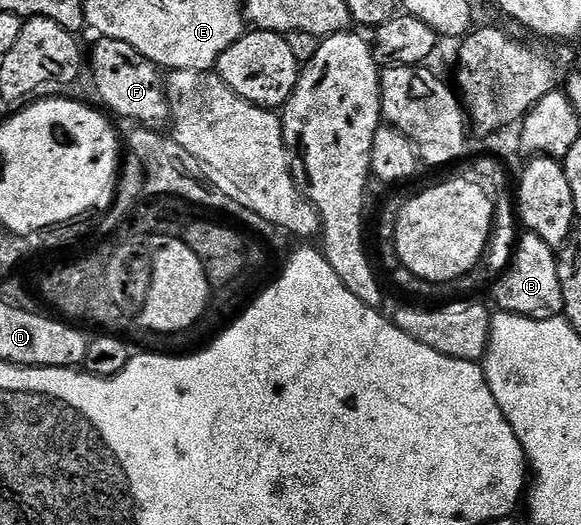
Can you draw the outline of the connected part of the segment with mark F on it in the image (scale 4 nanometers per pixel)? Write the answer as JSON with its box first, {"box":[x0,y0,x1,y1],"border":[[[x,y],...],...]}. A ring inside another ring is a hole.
{"box":[89,37,171,128],"border":[[[102,37],[96,38],[94,41],[96,42],[95,48],[92,49],[91,55],[89,51],[89,71],[91,67],[91,79],[95,82],[95,91],[99,94],[100,101],[104,103],[102,106],[108,112],[116,111],[121,118],[131,119],[127,121],[134,121],[144,127],[166,128],[163,126],[171,123],[171,103],[167,100],[165,79],[160,68],[141,53],[137,53],[137,49],[133,49],[133,45],[125,45],[125,41],[113,41]]]}

